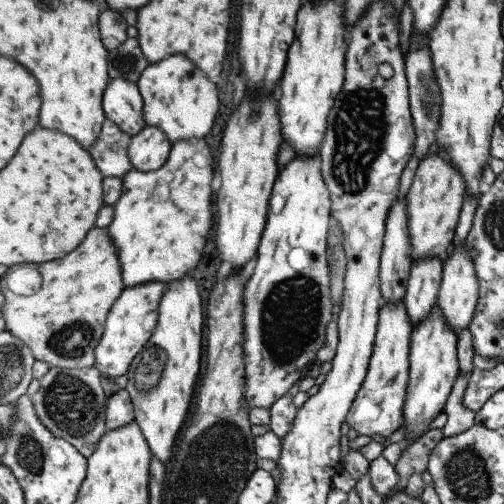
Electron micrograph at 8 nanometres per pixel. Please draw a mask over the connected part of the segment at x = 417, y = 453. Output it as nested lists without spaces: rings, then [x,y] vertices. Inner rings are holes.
[[[440,429],[427,430],[410,447],[401,451],[398,460],[394,465],[395,472],[398,474],[398,483],[385,496],[387,498],[395,491],[403,489],[407,479],[412,474],[420,474],[426,470],[429,453],[437,446],[442,439],[443,433]]]

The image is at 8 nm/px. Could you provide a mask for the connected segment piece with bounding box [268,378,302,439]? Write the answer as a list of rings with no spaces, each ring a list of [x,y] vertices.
[[[298,378],[289,388],[289,390],[281,397],[275,400],[269,409],[269,430],[282,439],[292,427],[297,408],[291,403],[292,397],[298,392],[298,385],[302,378]]]

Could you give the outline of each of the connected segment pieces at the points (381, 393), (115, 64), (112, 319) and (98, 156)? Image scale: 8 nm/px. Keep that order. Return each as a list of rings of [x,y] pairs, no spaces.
[[[401,301],[380,305],[368,367],[346,414],[346,422],[357,435],[387,438],[402,426],[402,408],[408,381],[408,348],[412,324]]]
[[[127,37],[117,48],[108,51],[107,69],[111,81],[125,79],[135,83],[147,65],[136,38]]]
[[[149,281],[135,287],[125,287],[109,308],[103,323],[103,332],[94,348],[94,367],[103,376],[121,376],[126,374],[136,354],[143,348],[151,336],[157,318],[157,307],[167,283]]]
[[[105,118],[89,150],[90,157],[103,177],[123,177],[132,168],[126,155],[130,141],[114,122]]]

